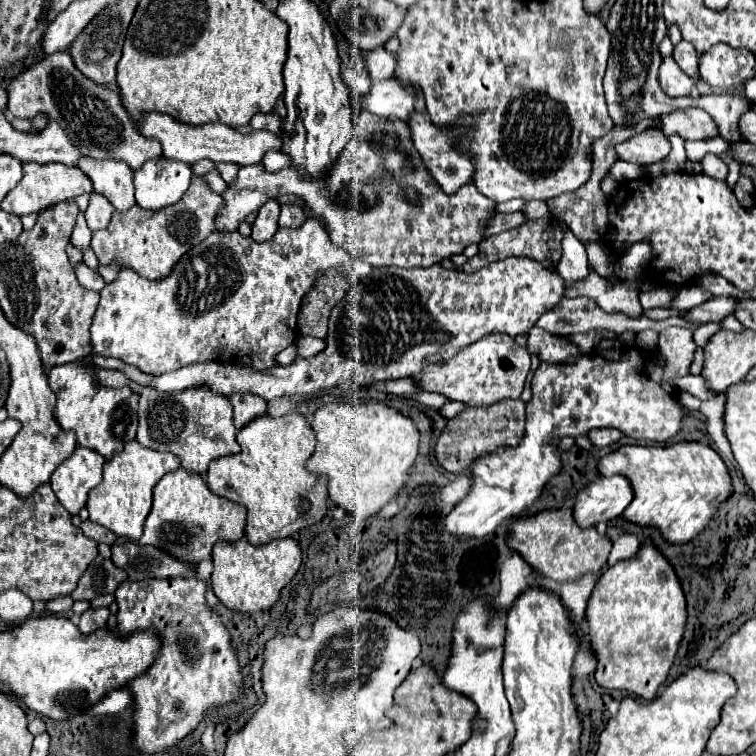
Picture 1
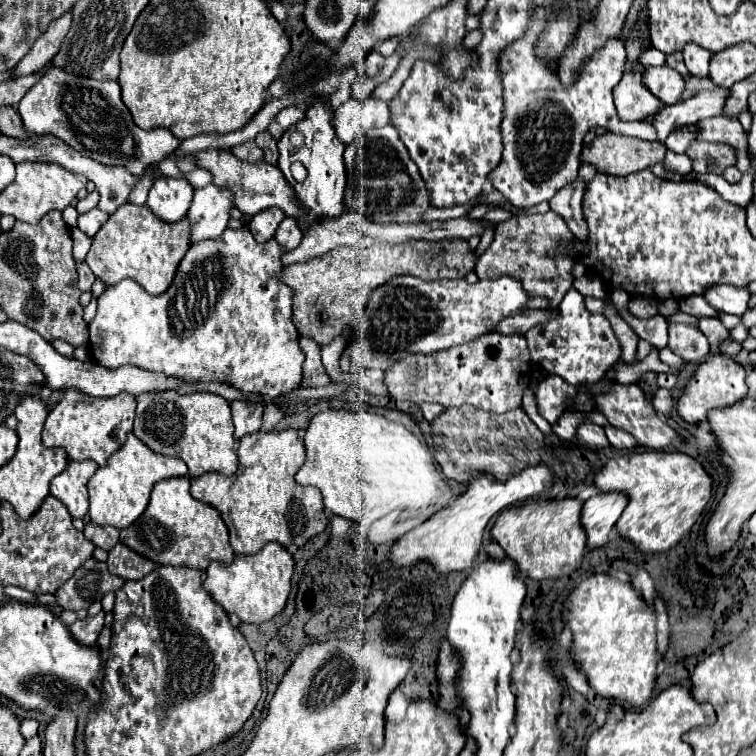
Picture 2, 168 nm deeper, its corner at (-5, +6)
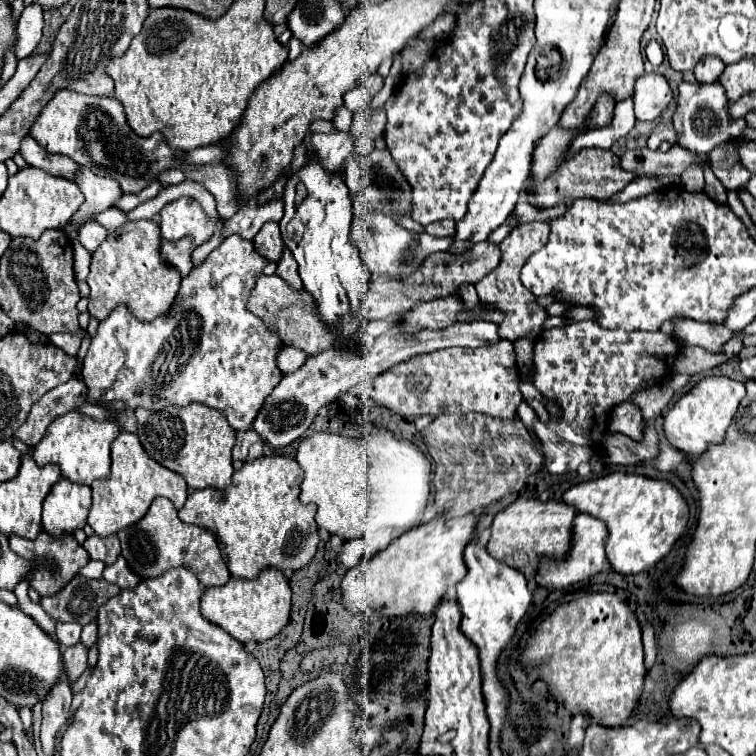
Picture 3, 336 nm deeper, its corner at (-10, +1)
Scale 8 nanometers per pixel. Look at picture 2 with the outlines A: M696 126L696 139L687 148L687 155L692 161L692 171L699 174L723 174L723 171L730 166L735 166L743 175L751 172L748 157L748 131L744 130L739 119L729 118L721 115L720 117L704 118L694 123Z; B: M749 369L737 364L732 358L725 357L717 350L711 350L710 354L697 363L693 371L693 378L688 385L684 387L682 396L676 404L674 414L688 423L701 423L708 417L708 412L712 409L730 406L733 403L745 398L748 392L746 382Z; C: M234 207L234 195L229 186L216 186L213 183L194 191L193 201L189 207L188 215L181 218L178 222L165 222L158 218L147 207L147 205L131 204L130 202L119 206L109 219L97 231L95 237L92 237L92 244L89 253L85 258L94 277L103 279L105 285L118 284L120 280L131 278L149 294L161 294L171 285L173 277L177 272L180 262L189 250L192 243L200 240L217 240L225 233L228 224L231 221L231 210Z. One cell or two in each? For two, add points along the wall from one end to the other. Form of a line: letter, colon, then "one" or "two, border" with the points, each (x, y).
A: two, border (696, 139), (730, 145), (736, 152), (736, 164)
B: one
C: two, border (188, 215), (189, 239), (192, 242)

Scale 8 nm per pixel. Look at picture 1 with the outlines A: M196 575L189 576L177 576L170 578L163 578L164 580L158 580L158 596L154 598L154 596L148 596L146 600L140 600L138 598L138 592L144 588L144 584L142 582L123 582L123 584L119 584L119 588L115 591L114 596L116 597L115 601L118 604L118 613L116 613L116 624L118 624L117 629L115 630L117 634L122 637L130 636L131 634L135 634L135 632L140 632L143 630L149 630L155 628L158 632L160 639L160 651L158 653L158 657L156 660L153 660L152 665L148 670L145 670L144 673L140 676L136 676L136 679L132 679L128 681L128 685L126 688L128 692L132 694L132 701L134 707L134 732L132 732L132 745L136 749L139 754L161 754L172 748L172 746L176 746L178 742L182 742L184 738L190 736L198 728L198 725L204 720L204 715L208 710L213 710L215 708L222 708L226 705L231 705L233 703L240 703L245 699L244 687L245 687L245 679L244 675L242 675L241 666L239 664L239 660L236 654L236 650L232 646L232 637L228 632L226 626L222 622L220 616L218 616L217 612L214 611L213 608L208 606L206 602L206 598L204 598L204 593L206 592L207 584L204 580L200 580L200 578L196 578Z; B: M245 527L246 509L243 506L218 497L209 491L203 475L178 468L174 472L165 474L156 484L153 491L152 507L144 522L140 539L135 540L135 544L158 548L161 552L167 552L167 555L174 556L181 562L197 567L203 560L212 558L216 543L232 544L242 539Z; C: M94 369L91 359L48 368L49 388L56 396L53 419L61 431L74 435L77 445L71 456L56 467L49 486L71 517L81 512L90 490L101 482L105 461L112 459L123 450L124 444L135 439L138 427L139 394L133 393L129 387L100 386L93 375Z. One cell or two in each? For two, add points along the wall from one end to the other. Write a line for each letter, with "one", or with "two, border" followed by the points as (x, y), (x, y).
A: one
B: one
C: two, border (77, 447), (87, 447), (105, 460)

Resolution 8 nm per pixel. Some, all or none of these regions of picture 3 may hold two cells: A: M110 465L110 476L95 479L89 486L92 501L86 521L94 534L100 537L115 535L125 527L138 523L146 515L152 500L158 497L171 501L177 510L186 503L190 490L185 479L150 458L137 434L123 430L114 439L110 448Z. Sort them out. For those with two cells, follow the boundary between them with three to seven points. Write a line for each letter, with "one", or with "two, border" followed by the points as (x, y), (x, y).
A: one

